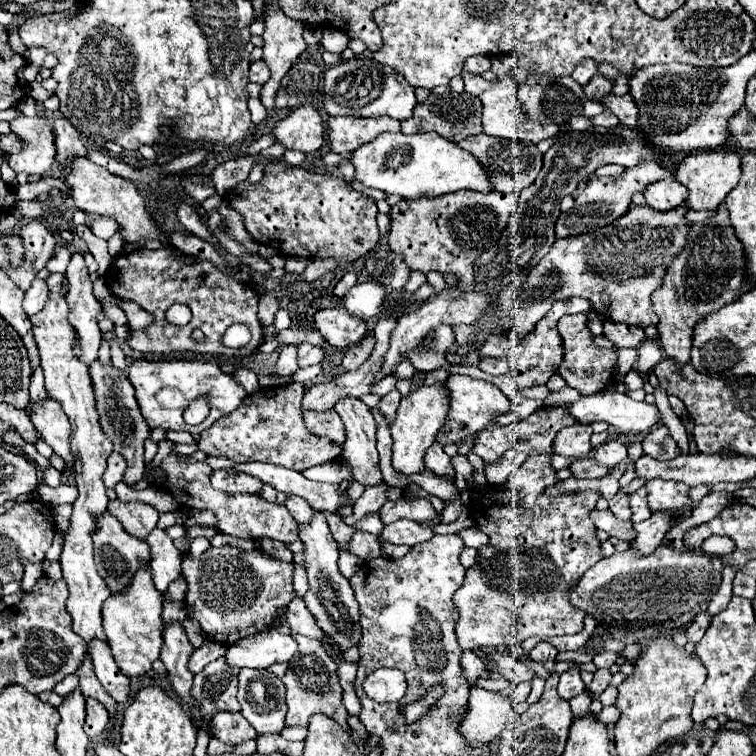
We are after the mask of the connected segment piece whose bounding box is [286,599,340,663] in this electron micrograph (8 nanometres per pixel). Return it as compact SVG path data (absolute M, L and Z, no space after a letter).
M294 599L294 601L286 607L286 621L288 621L288 625L290 625L292 633L308 635L308 637L318 639L318 641L324 645L324 649L328 651L328 655L334 659L334 663L338 663L340 655L338 655L336 651L332 651L332 649L330 649L330 645L326 645L326 643L324 643L322 633L320 633L322 629L316 625L314 617L310 615L310 611L306 609L306 605L304 605L304 601L302 601L302 599Z

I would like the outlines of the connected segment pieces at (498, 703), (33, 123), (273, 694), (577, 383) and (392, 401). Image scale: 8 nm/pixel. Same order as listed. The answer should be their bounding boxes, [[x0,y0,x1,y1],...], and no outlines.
[[460,687,512,749],[8,115,56,175],[238,669,286,735],[558,313,618,395],[378,389,402,421]]

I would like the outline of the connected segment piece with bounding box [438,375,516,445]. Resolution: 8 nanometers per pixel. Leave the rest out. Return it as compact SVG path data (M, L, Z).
M450 375L446 379L446 387L450 389L450 413L444 423L444 429L438 433L438 441L442 441L444 445L458 443L458 439L464 441L468 437L474 437L476 433L492 425L498 415L508 413L516 407L494 383L472 379L468 375Z

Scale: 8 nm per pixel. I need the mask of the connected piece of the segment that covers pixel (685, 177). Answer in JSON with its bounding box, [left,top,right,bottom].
[674,151,740,209]

